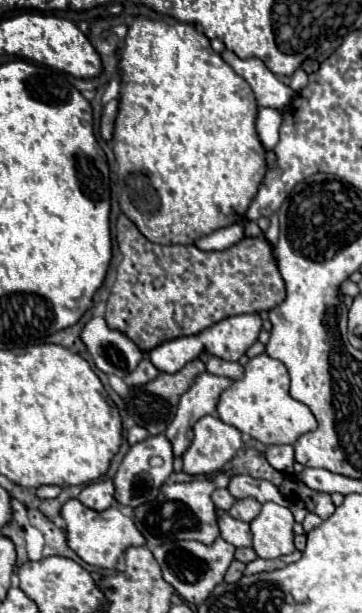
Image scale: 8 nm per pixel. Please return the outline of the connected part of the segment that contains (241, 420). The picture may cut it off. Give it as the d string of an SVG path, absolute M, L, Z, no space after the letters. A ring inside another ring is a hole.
M260 354L260 362L248 360L244 366L244 376L220 394L216 406L218 416L226 424L250 434L262 444L294 444L302 434L316 430L318 424L310 408L290 396L288 386L290 376L286 366L268 354Z

